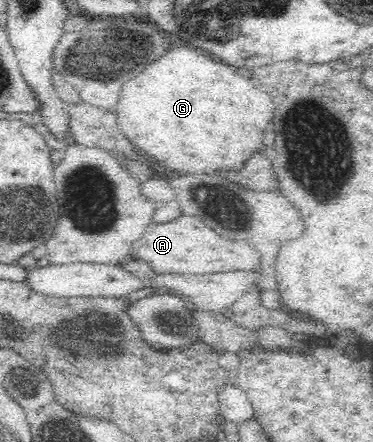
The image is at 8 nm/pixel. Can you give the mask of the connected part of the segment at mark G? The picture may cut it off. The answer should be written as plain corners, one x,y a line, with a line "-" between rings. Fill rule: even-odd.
170,44
156,62
124,84
113,111
120,130
132,144
156,161
162,172
170,170
181,175
192,173
192,170
212,172
214,168
238,170
240,162
244,162
244,158
248,158
262,142
264,128
271,122
274,108
272,97
256,88
238,72
238,68
216,62
210,52

